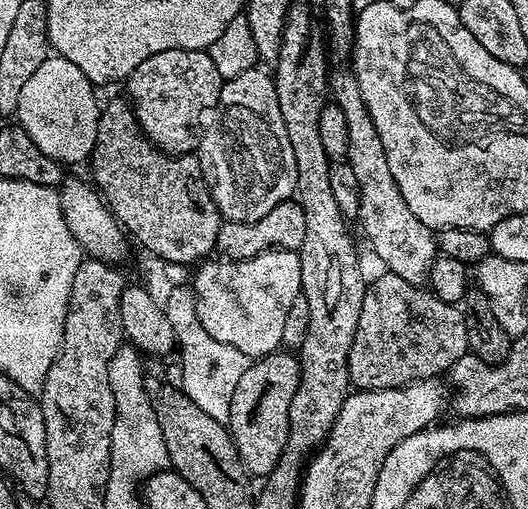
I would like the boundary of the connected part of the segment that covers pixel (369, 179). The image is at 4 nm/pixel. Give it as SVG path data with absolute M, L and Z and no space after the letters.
M346 67L339 72L331 71L329 78L329 95L333 103L344 110L344 119L348 122L345 163L352 166L356 173L356 186L360 186L357 219L362 220L362 232L385 271L404 278L410 284L421 285L429 277L436 255L435 233L424 226L424 222L420 222L412 210L408 210L408 202L404 202L404 194L400 194L396 178L392 178L392 166L388 166L388 154L384 154L384 142L380 142L380 134L376 134L372 114L368 114L368 106L360 94L357 76Z

